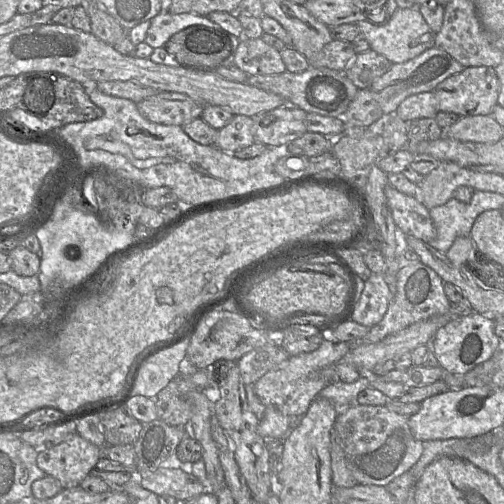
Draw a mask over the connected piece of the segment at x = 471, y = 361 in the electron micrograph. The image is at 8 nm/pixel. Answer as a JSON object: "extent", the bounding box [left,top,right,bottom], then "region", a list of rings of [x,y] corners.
{"extent":[430,311,501,374],"region":[[[472,311],[438,329],[430,341],[430,351],[446,372],[465,374],[490,359],[498,349],[501,339],[495,334],[494,327],[494,317]]]}

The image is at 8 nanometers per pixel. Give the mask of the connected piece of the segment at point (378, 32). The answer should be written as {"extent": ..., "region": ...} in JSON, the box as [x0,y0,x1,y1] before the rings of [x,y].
{"extent":[356,8,435,63],"region":[[[398,8],[388,19],[385,20],[384,24],[375,24],[369,20],[362,20],[356,22],[360,35],[370,45],[370,49],[386,57],[391,63],[403,63],[406,62],[425,50],[435,46],[435,33],[431,30],[421,12],[418,8]]]}

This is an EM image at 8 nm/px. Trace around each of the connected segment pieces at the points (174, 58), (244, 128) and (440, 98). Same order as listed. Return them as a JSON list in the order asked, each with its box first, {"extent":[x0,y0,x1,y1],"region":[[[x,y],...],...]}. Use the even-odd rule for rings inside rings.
[{"extent":[149,25,239,70],"region":[[[192,25],[173,34],[164,47],[154,48],[149,59],[168,66],[182,65],[195,69],[214,70],[233,55],[239,41],[238,37],[228,34],[221,28]]]},{"extent":[215,115,253,153],"region":[[[234,115],[227,125],[218,130],[215,146],[228,153],[234,153],[253,143],[253,119],[245,115]]]},{"extent":[434,67,499,117],"region":[[[466,67],[439,83],[434,90],[437,111],[452,112],[460,117],[489,115],[498,104],[499,91],[494,68]]]}]

